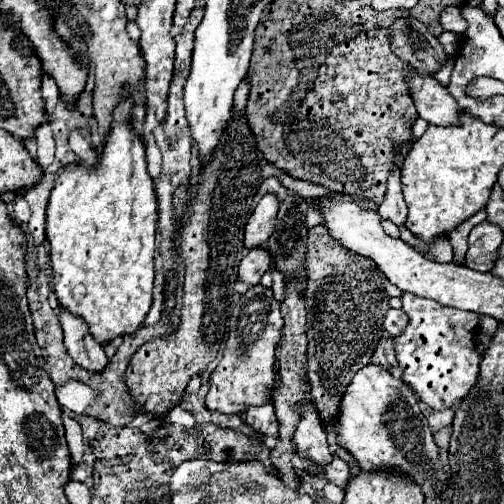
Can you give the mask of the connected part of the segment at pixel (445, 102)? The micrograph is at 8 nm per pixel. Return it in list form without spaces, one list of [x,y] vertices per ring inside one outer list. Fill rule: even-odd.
[[[409,74],[407,82],[411,84],[411,96],[415,108],[423,120],[435,126],[459,124],[461,108],[455,104],[455,98],[443,88],[433,76]]]

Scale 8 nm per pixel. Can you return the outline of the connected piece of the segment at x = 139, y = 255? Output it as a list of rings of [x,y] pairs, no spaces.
[[[123,98],[123,102],[115,108],[113,114],[113,128],[107,134],[107,142],[101,152],[101,160],[95,168],[85,168],[83,164],[77,166],[67,166],[55,180],[55,188],[51,192],[49,204],[47,204],[47,218],[45,218],[45,236],[49,242],[49,252],[51,252],[51,268],[53,268],[53,280],[55,280],[55,294],[59,300],[59,306],[69,310],[71,314],[79,316],[85,320],[89,326],[91,336],[99,340],[99,344],[107,344],[117,336],[127,336],[133,334],[145,320],[151,304],[153,304],[153,250],[155,250],[155,216],[157,216],[157,200],[155,200],[155,190],[153,190],[153,180],[147,174],[147,156],[145,156],[145,146],[139,140],[139,136],[133,132],[129,124],[129,114],[131,114],[131,100]]]

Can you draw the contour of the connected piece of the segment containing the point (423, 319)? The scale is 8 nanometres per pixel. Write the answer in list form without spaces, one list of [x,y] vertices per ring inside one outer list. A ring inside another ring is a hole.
[[[413,294],[401,296],[403,310],[409,316],[407,330],[395,338],[395,352],[399,368],[403,368],[403,382],[409,384],[421,402],[433,410],[447,410],[465,400],[479,382],[479,362],[483,354],[475,348],[479,314],[465,310],[443,308],[427,298]]]

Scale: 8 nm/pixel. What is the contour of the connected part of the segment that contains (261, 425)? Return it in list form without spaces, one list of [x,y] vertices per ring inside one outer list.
[[[263,404],[259,408],[249,408],[245,412],[245,422],[251,424],[255,428],[255,432],[259,432],[259,436],[263,436],[263,438],[277,436],[279,422],[275,418],[275,408],[271,404]]]

